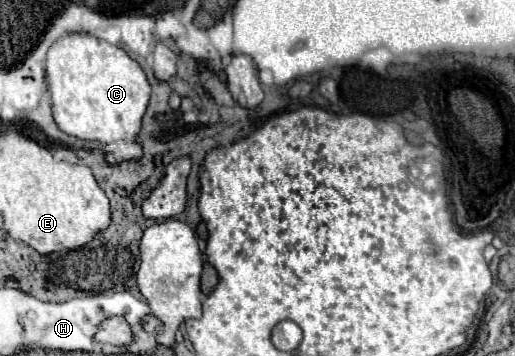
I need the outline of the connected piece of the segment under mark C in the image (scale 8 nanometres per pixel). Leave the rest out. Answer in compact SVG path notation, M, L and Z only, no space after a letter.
M85 32L67 34L61 40L57 40L47 52L47 80L51 88L53 118L63 132L83 140L103 142L103 150L107 152L107 162L111 164L117 164L121 160L141 158L141 146L135 142L135 136L141 128L141 118L149 102L151 86L139 62L133 60L123 48L109 44L107 40L99 40L93 34Z

